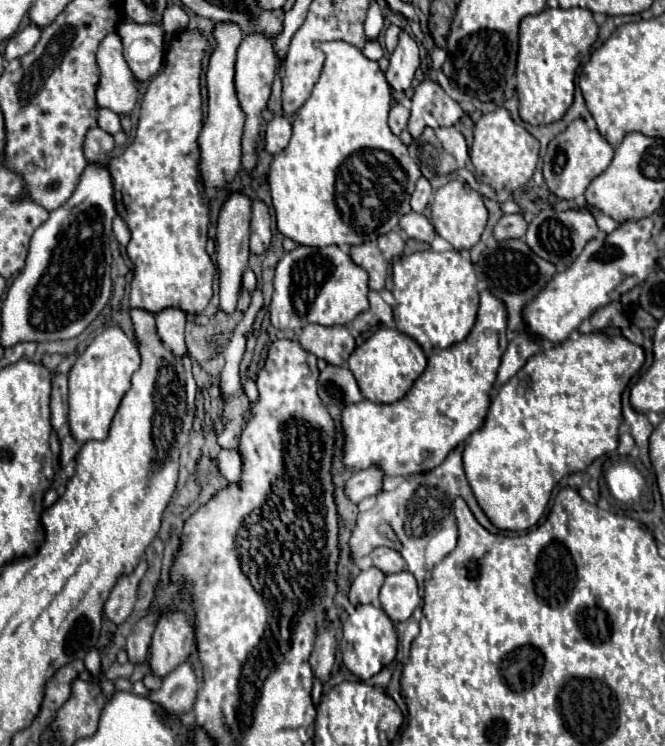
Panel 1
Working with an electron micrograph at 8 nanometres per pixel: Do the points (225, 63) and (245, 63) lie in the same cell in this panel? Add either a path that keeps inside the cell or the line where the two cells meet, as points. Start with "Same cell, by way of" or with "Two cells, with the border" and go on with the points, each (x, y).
Two cells, with the border (241, 143), (245, 118), (243, 110), (240, 110), (239, 100), (236, 98), (234, 76), (236, 52), (244, 36)

